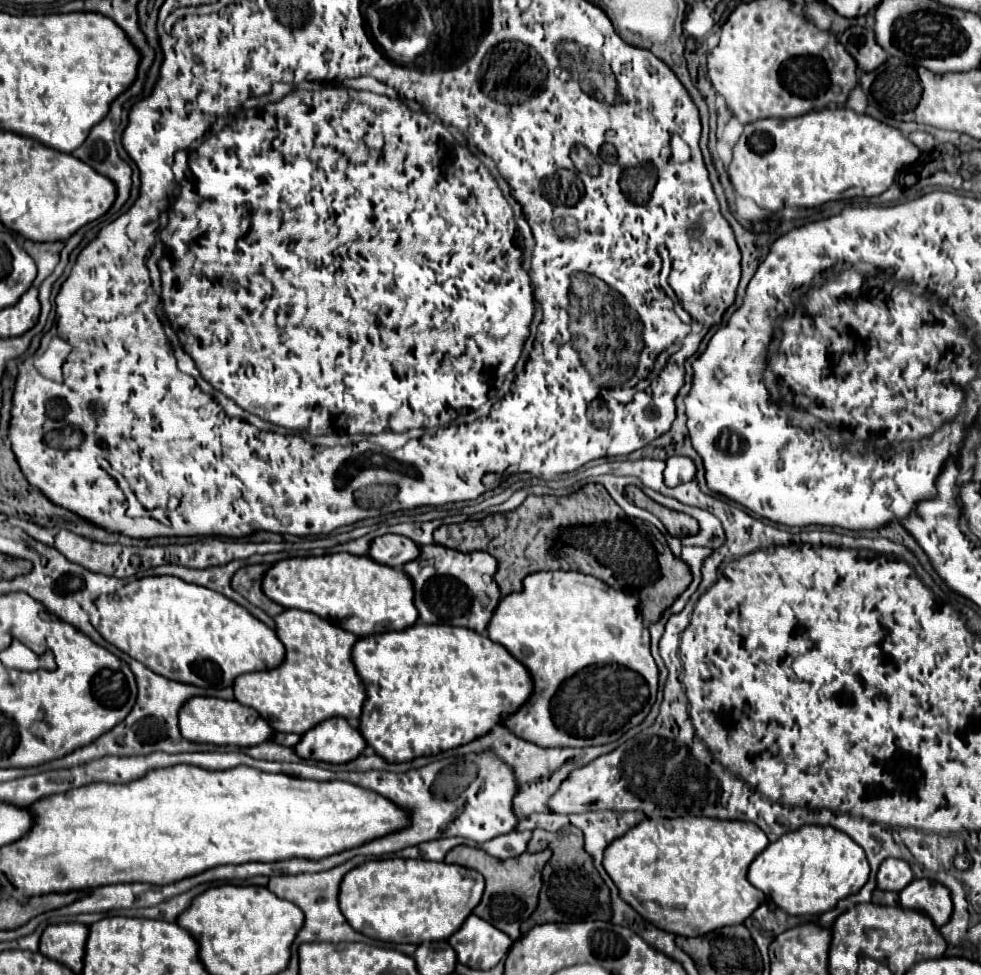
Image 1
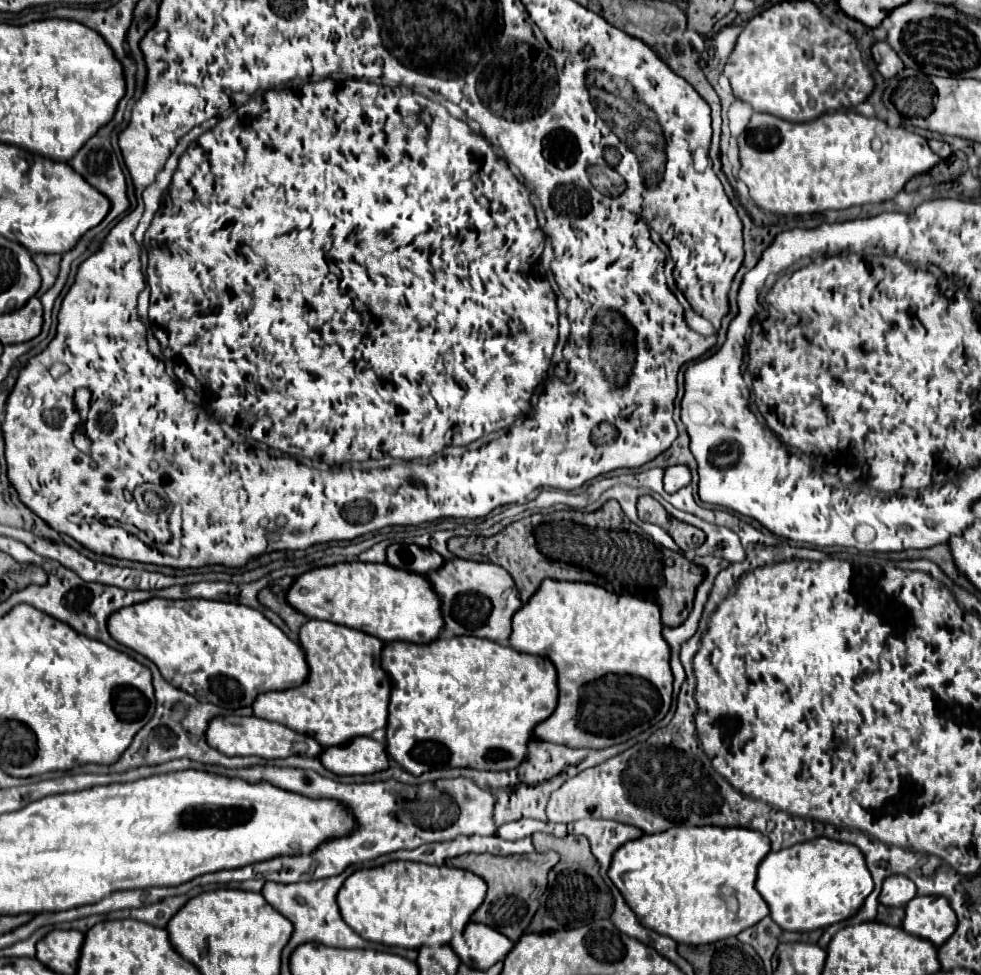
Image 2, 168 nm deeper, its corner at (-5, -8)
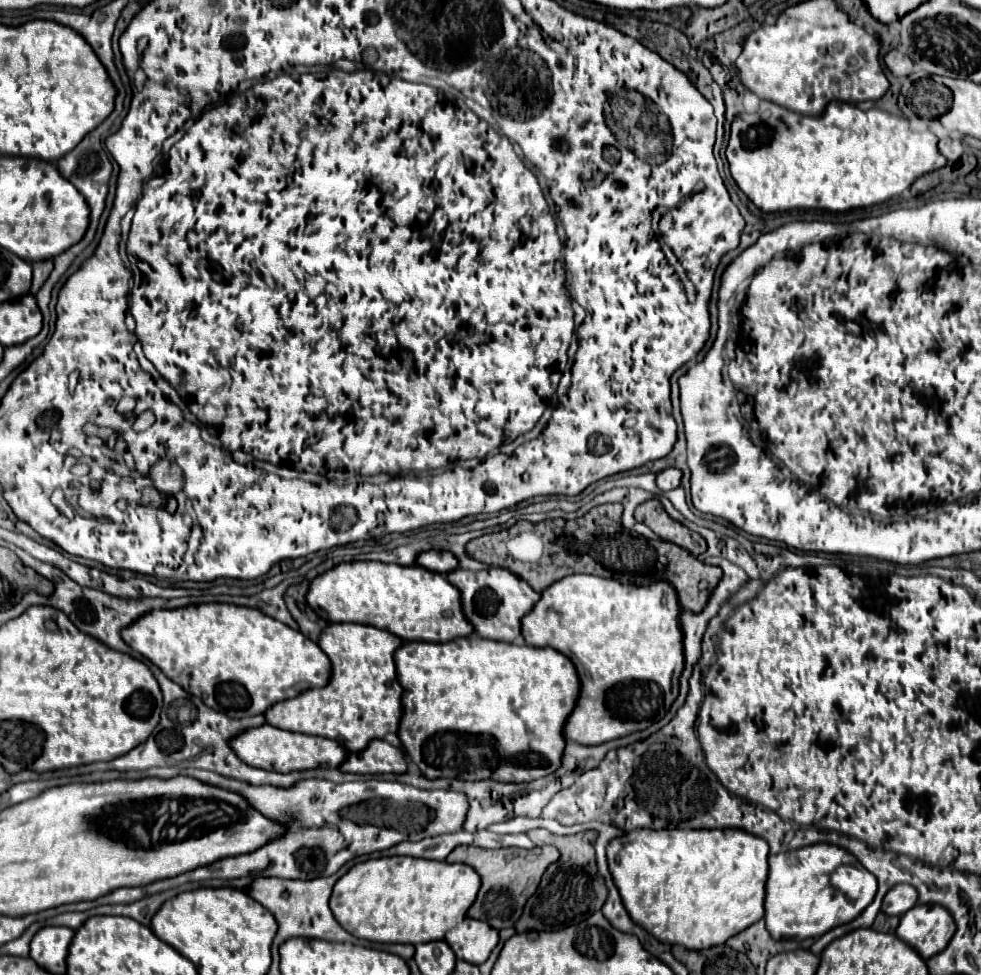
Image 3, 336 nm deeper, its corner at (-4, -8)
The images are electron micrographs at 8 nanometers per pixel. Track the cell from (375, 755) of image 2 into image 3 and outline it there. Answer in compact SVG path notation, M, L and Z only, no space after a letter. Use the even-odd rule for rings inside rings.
M375 739L369 743L361 755L349 755L349 759L341 765L345 773L359 773L359 775L375 775L375 773L407 773L409 765L405 759L405 751L399 747L389 745L383 739Z

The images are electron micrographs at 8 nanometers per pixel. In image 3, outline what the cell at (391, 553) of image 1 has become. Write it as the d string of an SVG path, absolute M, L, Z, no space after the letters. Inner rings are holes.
M425 551L417 557L417 563L423 565L425 569L441 573L441 575L455 571L457 565L459 565L457 557L451 551Z

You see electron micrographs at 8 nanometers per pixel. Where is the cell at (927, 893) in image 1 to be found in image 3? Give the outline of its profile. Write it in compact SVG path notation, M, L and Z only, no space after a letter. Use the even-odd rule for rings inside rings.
M917 905L909 909L895 935L911 945L923 959L941 953L955 933L955 923L949 911L939 905Z

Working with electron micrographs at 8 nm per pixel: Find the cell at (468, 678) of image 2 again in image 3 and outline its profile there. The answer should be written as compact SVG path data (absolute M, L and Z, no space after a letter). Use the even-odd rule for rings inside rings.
M459 637L447 643L405 643L401 649L397 649L395 665L399 683L403 687L403 719L399 739L411 761L425 777L529 783L547 777L561 767L565 723L577 707L581 693L577 669L563 653L551 647Z

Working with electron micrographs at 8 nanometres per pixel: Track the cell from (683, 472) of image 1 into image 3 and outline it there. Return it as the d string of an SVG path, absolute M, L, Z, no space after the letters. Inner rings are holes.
M677 467L663 469L663 471L659 471L659 473L657 473L655 483L657 483L659 491L667 493L667 491L671 491L671 489L675 489L675 487L679 487L679 485L681 485L681 471L679 471Z

